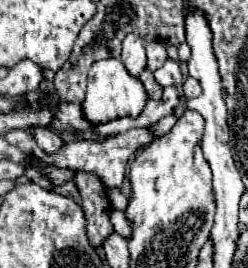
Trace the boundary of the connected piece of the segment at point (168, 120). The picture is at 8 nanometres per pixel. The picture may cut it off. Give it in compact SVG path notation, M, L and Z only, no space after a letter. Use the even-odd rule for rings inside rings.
M170 114L170 116L166 116L166 118L162 118L160 122L156 122L156 124L152 124L148 130L152 132L152 134L156 134L156 136L160 136L160 134L166 134L172 126L174 126L174 122L176 122L178 118L174 116L174 114Z

